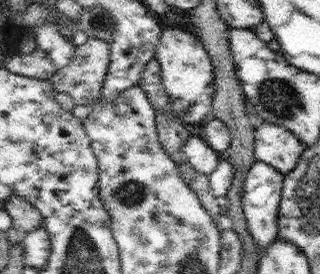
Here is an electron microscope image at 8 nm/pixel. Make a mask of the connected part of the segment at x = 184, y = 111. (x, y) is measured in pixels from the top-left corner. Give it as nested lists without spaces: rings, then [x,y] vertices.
[[[165,27],[154,50],[154,59],[159,63],[162,83],[173,113],[188,123],[206,121],[212,111],[215,75],[202,40],[179,27]]]

